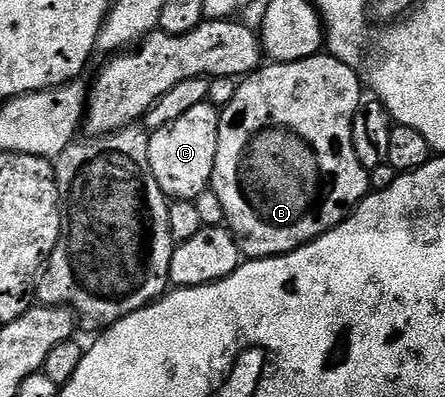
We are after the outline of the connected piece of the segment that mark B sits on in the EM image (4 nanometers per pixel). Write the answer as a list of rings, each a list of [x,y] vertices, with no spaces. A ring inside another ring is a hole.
[[[319,53],[304,61],[271,62],[269,65],[259,67],[258,70],[245,76],[239,82],[236,97],[232,97],[229,105],[221,108],[220,111],[220,137],[214,162],[212,190],[216,193],[216,197],[220,197],[220,205],[224,205],[225,226],[229,227],[230,232],[233,233],[239,249],[247,260],[271,259],[277,255],[287,255],[297,247],[303,247],[306,243],[311,243],[313,239],[319,239],[324,233],[339,227],[350,215],[350,212],[367,195],[371,194],[370,172],[366,170],[364,165],[360,165],[352,141],[352,125],[356,117],[356,109],[362,104],[363,98],[364,83],[359,72],[355,68],[344,65],[344,61],[340,61],[329,53]]]

